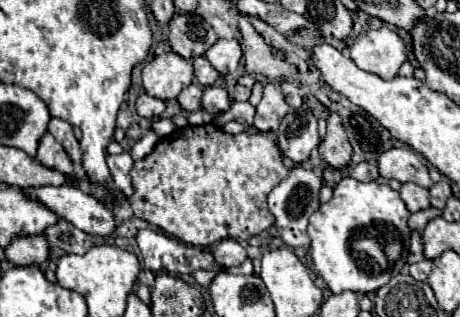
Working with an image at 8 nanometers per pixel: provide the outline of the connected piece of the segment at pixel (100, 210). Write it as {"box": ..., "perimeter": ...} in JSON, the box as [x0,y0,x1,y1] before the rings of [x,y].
{"box":[21,186,117,236],"perimeter":[[[29,186],[21,192],[91,236],[109,236],[117,226],[113,210],[77,186]]]}

